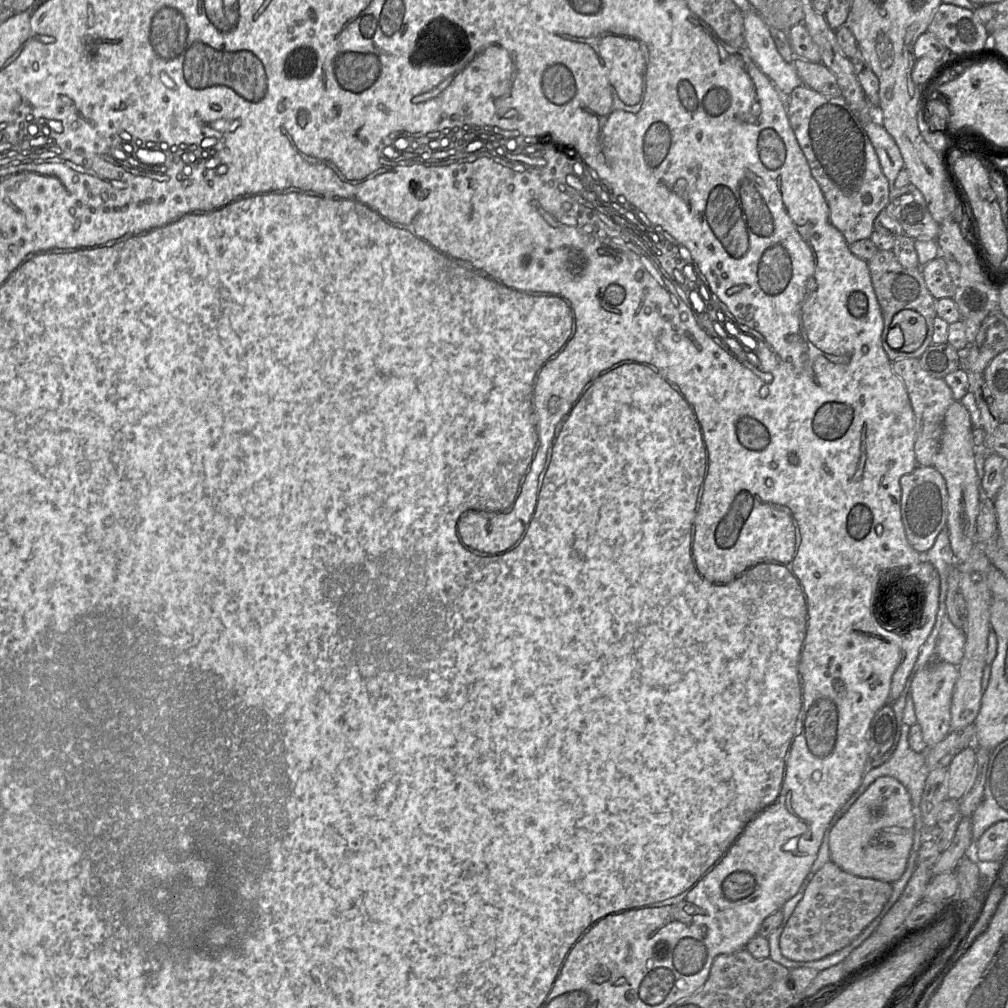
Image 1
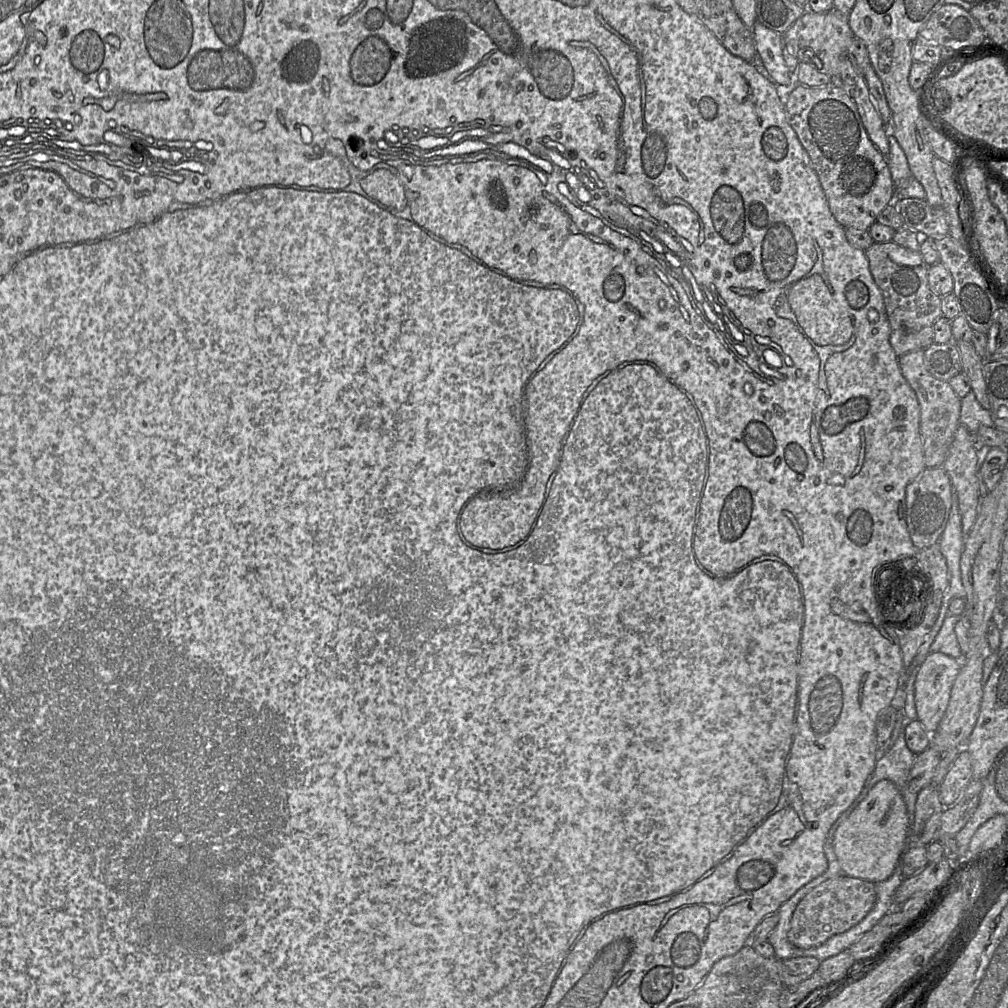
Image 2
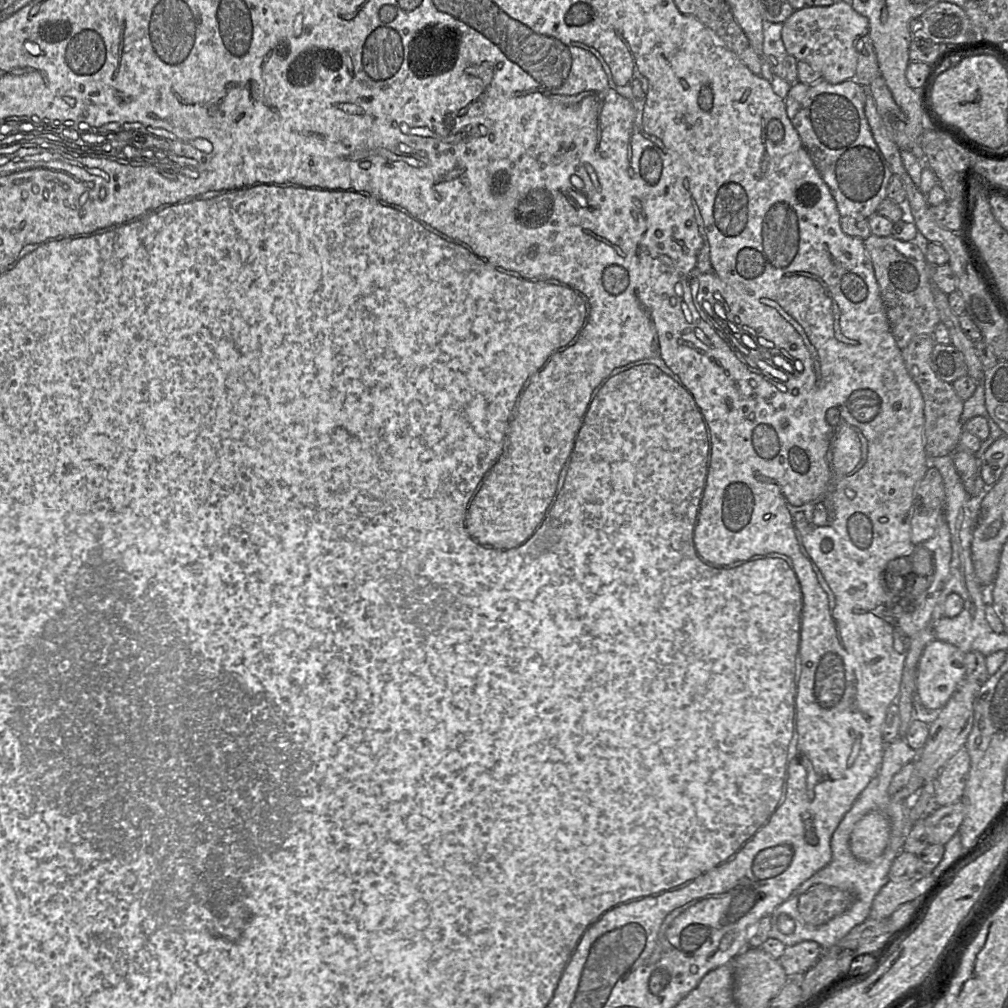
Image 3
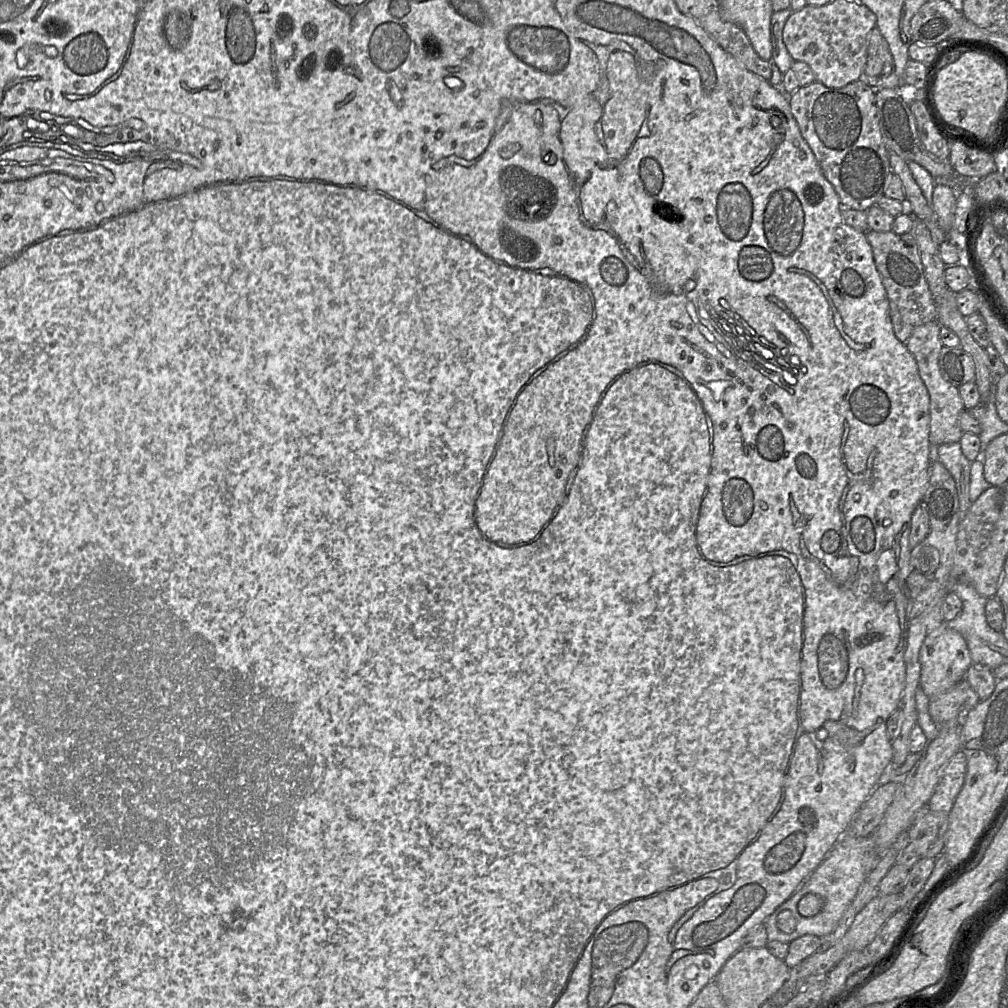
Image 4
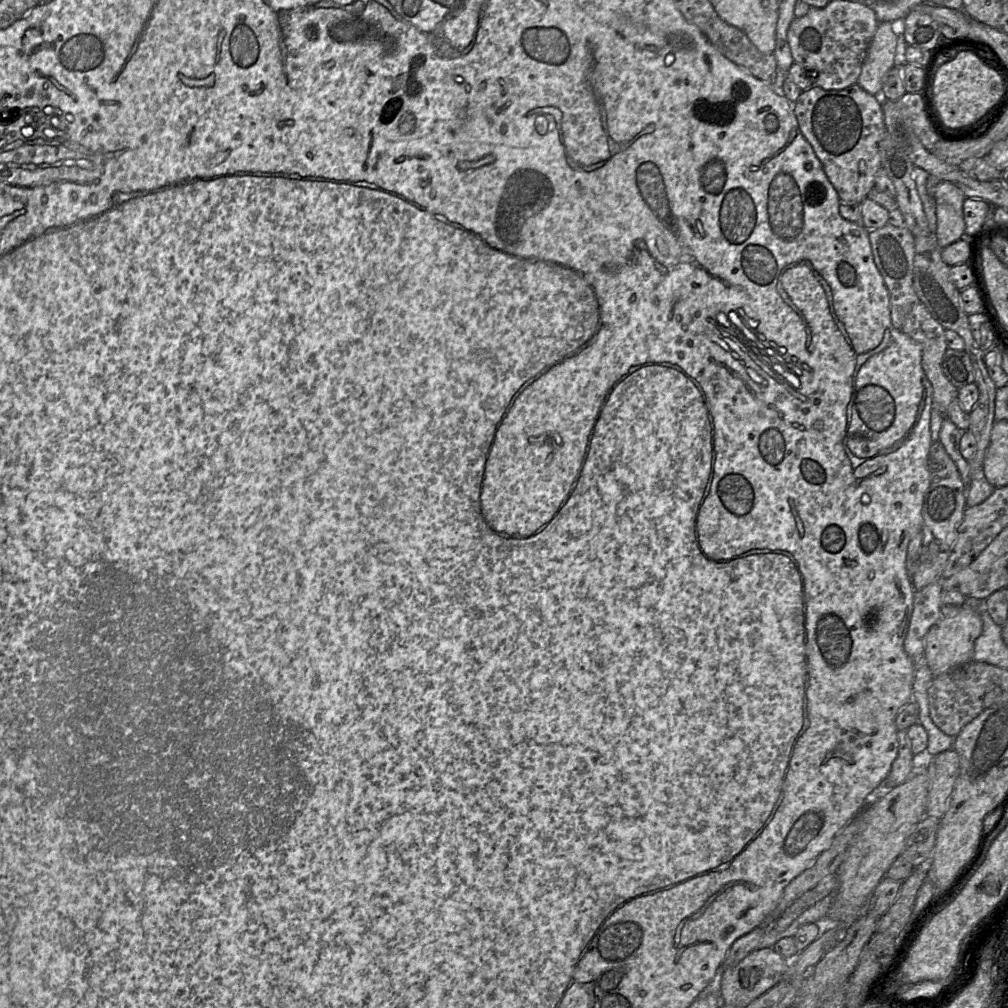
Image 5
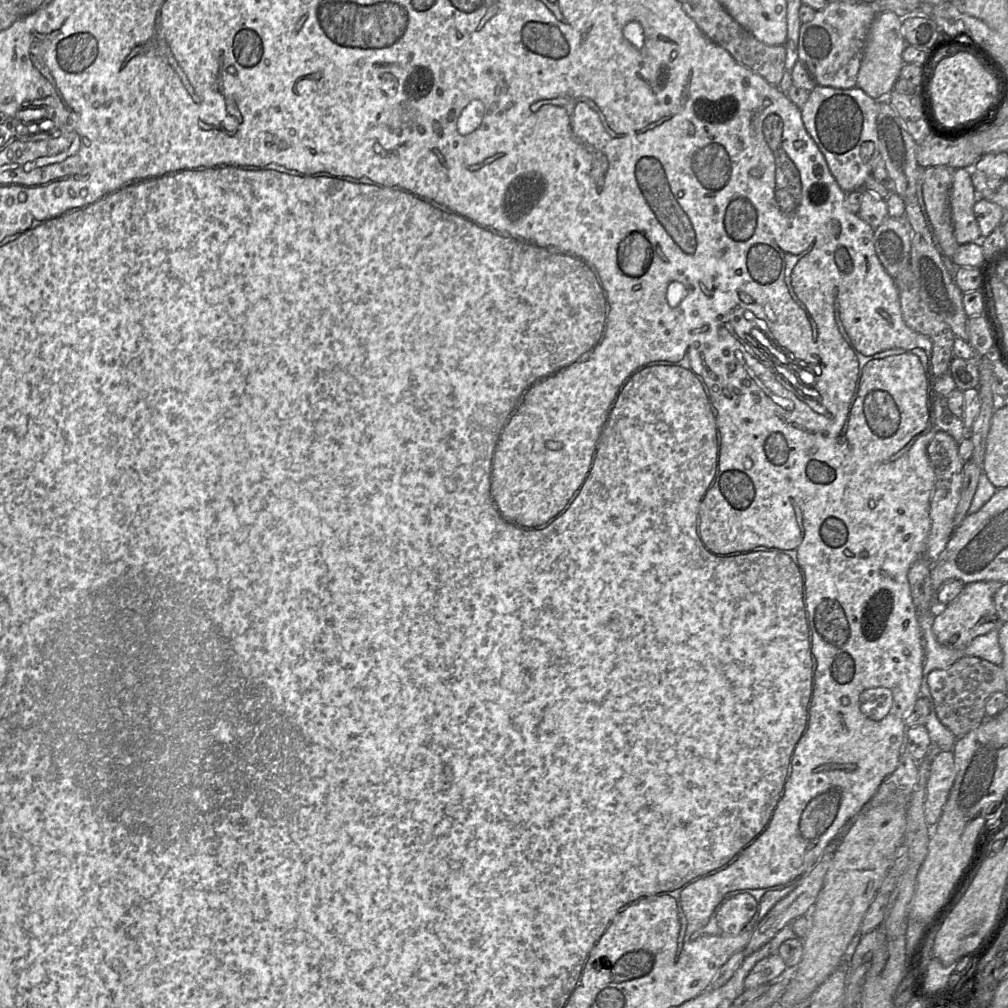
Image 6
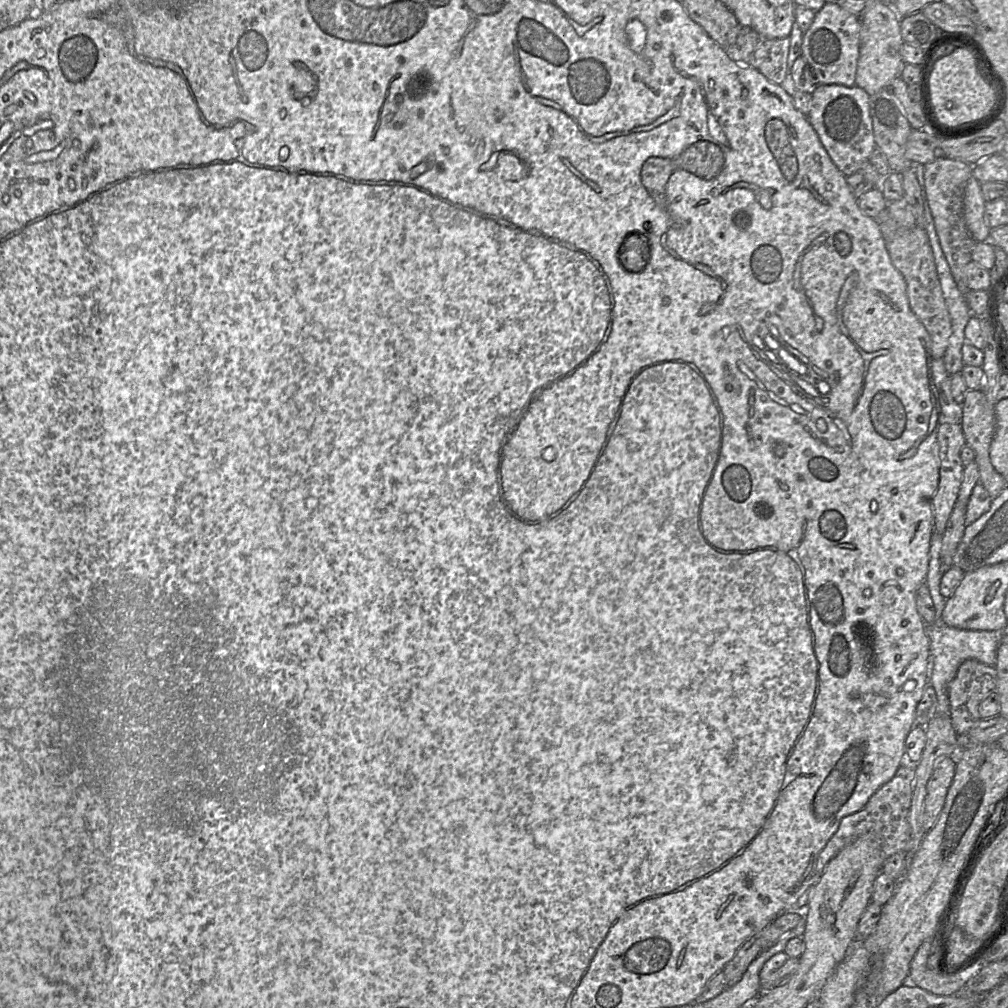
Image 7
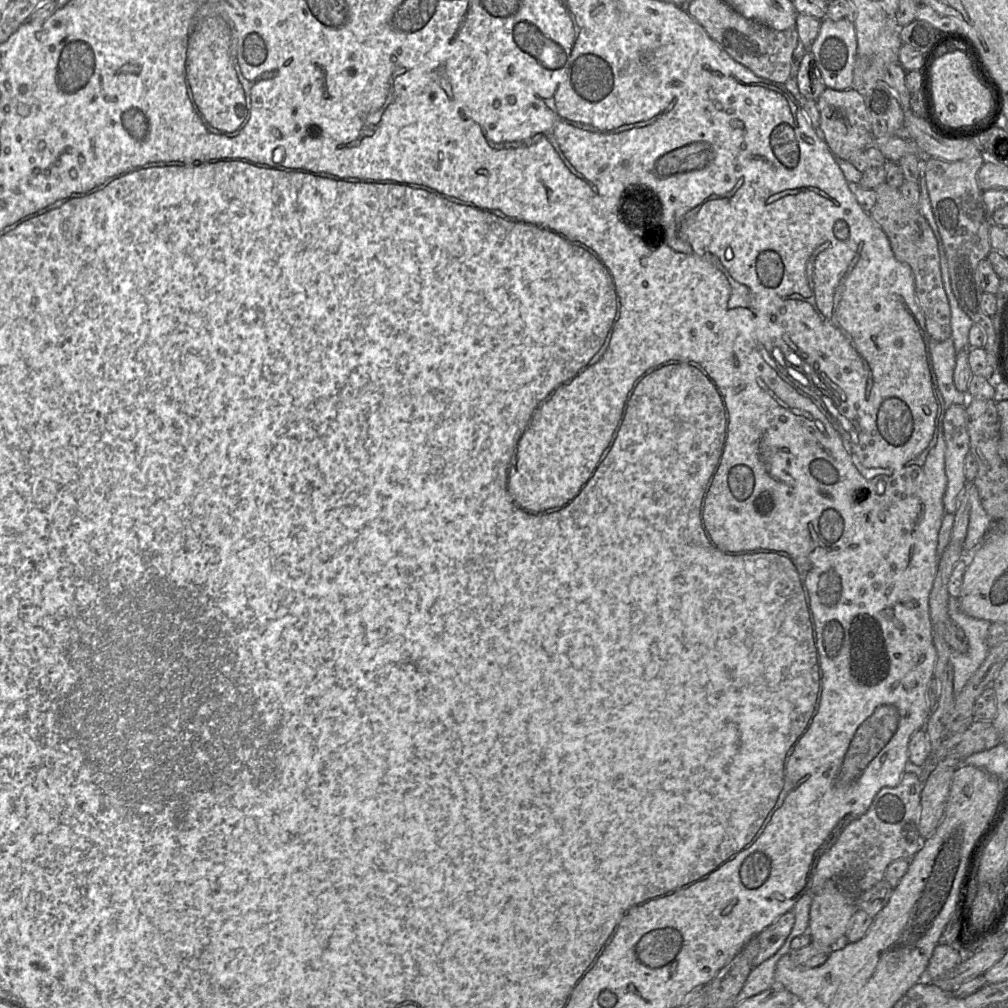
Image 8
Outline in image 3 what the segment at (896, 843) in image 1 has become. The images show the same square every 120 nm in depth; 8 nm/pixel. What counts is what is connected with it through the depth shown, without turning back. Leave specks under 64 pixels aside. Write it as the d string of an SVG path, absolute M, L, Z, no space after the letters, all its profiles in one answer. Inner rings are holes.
M870 812L855 824L849 840L850 850L858 860L871 862L883 853L889 837L889 820L879 812Z

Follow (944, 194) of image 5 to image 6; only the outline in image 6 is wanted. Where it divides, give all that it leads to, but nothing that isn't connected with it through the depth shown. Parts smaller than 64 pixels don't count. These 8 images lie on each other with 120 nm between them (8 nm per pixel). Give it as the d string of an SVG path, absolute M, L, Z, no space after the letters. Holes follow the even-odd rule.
M955 169L949 205L954 236L959 245L974 242L981 235L973 211L977 199L978 194L972 184L970 169Z

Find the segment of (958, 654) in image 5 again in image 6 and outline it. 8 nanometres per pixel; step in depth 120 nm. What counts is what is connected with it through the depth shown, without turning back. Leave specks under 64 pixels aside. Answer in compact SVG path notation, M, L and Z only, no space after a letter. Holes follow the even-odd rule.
M977 581L964 585L961 593L945 605L945 609L933 619L932 630L939 643L954 649L965 649L977 636L991 630L999 630L1004 623L997 613L994 594L1003 585L998 581Z

